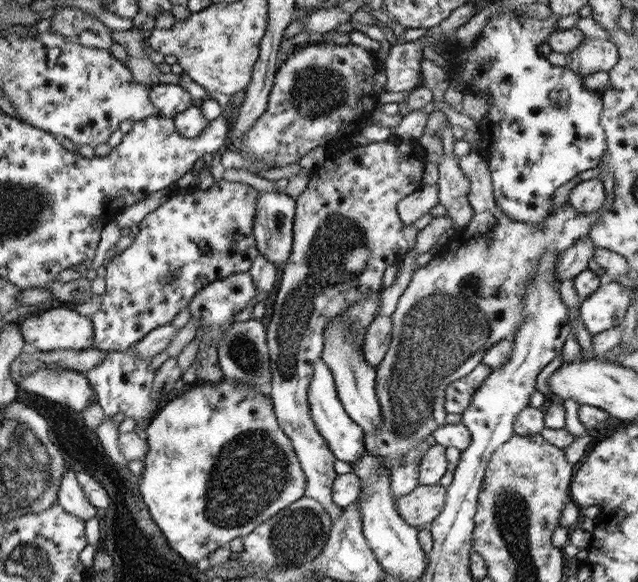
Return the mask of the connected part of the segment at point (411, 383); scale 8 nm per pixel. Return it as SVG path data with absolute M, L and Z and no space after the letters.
M470 151L458 158L458 165L469 182L467 201L473 209L473 216L463 228L450 233L447 236L447 244L425 266L417 267L411 275L394 311L388 315L393 331L388 337L389 346L384 357L375 367L374 387L382 421L380 429L376 429L374 433L363 433L363 447L371 454L380 456L382 466L388 473L391 473L406 452L414 450L420 440L445 424L445 387L470 373L481 362L486 349L505 340L522 324L524 309L520 298L526 286L532 282L536 260L540 258L540 254L552 250L560 253L574 244L579 237L586 236L592 221L596 221L600 213L604 213L604 209L608 209L614 200L614 178L612 173L604 173L600 176L605 196L602 207L592 213L576 212L567 203L570 191L581 182L576 176L556 189L552 199L552 215L548 215L538 225L516 224L504 215L502 210L496 208L485 158L477 151Z

